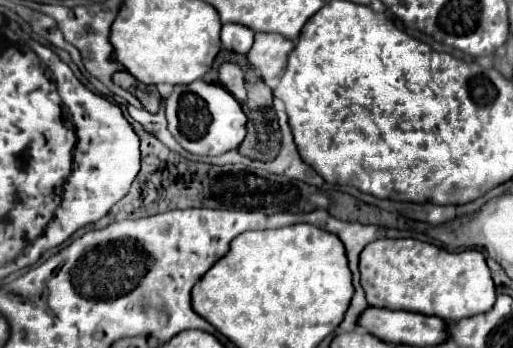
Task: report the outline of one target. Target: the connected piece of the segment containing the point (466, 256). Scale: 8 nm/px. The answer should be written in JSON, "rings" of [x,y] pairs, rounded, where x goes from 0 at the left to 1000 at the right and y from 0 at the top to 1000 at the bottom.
{"rings":[[[735,687],[700,733],[704,825],[727,882],[789,888],[860,917],[903,917],[965,876],[965,819],[934,721],[879,727],[817,687]]]}

